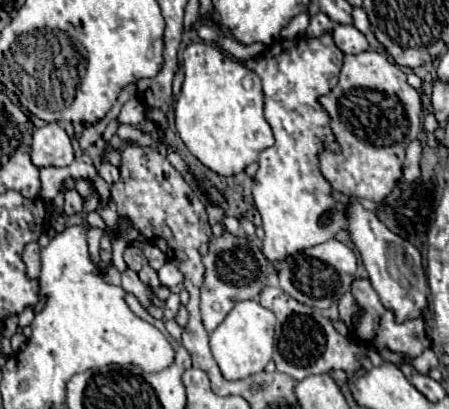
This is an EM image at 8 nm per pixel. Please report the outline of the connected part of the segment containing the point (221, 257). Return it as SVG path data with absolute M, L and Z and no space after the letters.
M225 233L221 237L213 237L209 243L209 253L203 257L205 263L205 281L201 285L201 317L207 333L215 331L217 325L225 319L225 315L233 309L237 301L253 299L265 287L271 265L247 237Z

